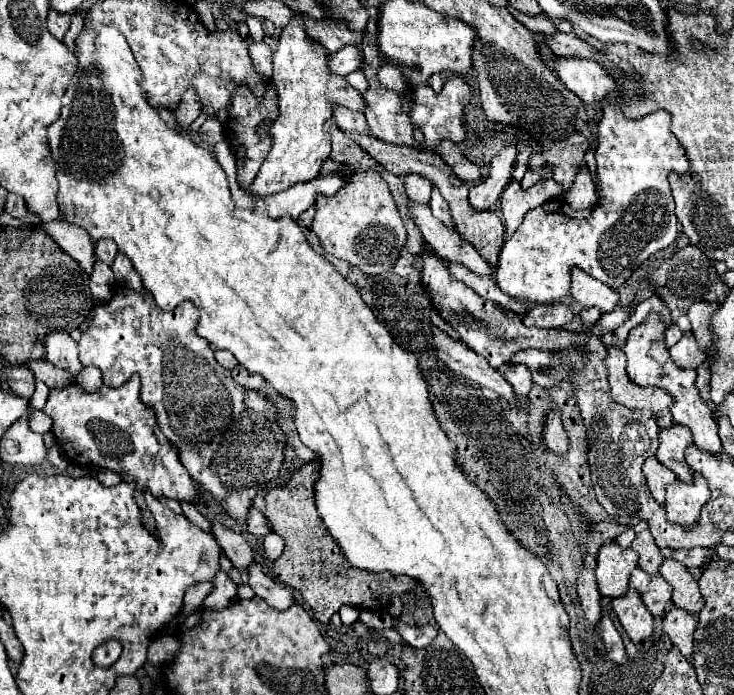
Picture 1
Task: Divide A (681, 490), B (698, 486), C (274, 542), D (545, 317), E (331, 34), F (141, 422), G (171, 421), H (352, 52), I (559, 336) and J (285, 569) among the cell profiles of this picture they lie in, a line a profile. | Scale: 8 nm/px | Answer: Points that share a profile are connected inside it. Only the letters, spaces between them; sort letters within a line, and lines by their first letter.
A B
C
D
E
F
G
H
I
J

